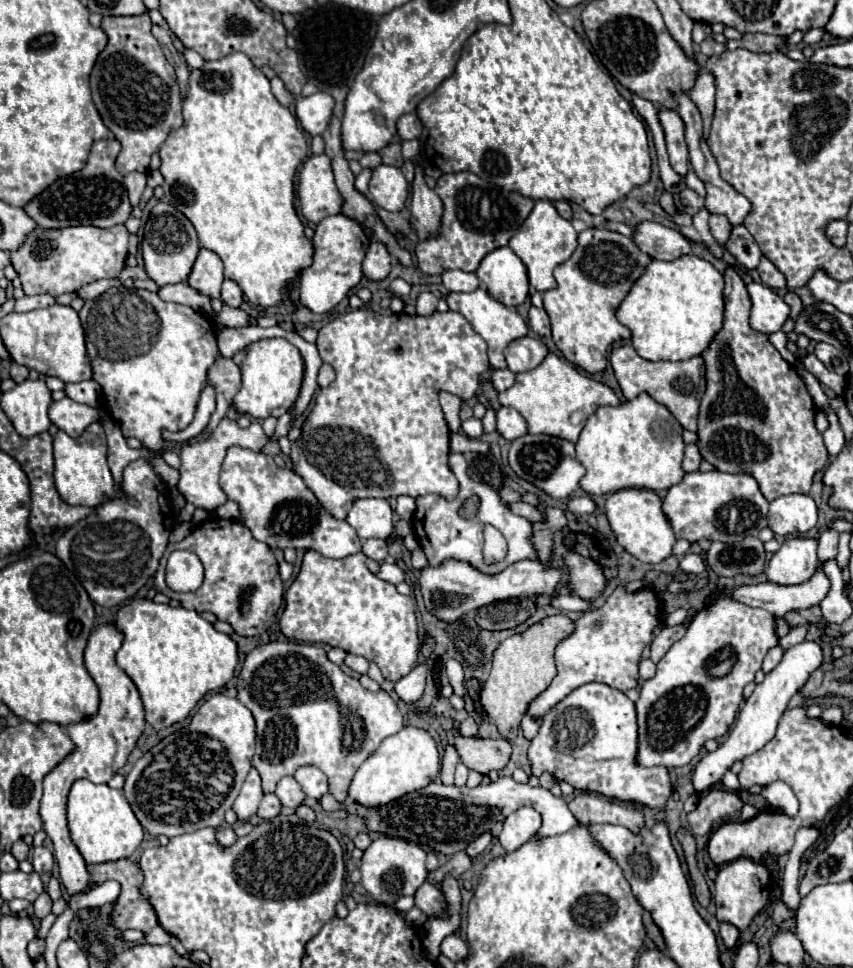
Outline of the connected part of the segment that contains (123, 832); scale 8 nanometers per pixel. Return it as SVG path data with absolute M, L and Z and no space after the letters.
M80 778L72 784L68 794L68 828L70 838L86 864L102 864L120 858L130 858L144 840L144 828L136 820L122 790L114 790L108 784L94 784Z

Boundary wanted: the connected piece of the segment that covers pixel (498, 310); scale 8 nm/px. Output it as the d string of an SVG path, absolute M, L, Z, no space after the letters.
M476 288L474 292L468 292L468 294L448 294L446 296L446 302L450 306L450 310L462 314L474 328L476 334L480 334L486 344L488 344L488 354L490 354L490 364L492 368L506 368L506 360L504 360L504 348L516 340L516 338L522 338L528 334L528 326L526 322L522 320L522 316L512 310L512 308L506 308L504 304L500 304L498 300L494 300L484 288Z

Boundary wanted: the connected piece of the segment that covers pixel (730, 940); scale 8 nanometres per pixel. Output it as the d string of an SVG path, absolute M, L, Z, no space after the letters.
M722 922L722 924L720 924L720 938L724 940L724 944L726 944L728 948L734 948L734 946L736 946L738 936L740 936L740 932L738 932L736 926L732 926L732 924L728 924L728 922Z

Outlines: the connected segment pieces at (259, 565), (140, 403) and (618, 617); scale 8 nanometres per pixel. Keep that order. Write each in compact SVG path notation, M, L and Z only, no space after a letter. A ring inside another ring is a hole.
M216 516L204 520L182 542L168 544L160 562L166 562L168 554L174 550L190 550L200 558L204 566L204 582L196 592L172 592L168 586L164 586L160 568L160 574L156 576L156 590L180 600L186 610L212 612L218 620L228 622L238 636L260 636L274 624L284 594L278 562L268 544L252 540L248 528L244 528L238 520L222 520Z
M124 286L110 288L102 296L86 300L78 314L86 332L86 356L94 372L92 380L102 388L108 414L120 424L124 438L138 438L144 448L162 454L160 430L184 430L194 418L200 392L206 384L206 372L218 354L216 336L212 334L214 322L184 304L164 302L156 292L128 290Z
M620 584L606 598L602 608L584 612L580 618L576 618L574 632L556 646L558 674L554 676L550 686L530 702L526 716L542 718L552 706L564 700L572 690L588 682L602 682L620 692L636 688L638 662L642 650L652 642L654 630L662 624L660 608L662 606L654 590L642 588L636 592L628 592L626 584Z

